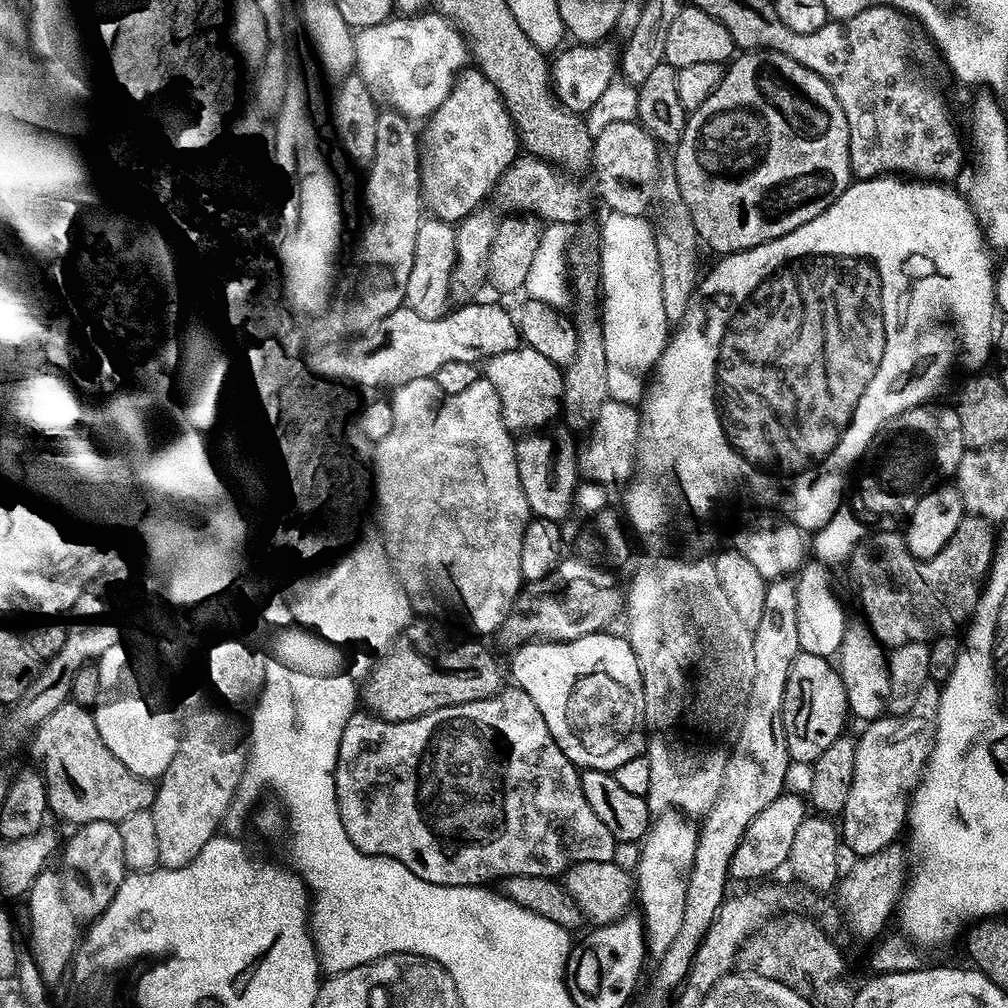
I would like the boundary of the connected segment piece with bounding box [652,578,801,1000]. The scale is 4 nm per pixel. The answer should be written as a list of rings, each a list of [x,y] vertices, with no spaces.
[[[785,578],[769,583],[762,619],[759,620],[758,626],[752,629],[752,645],[754,646],[754,682],[750,682],[750,698],[746,702],[746,714],[744,721],[740,723],[740,732],[736,735],[732,752],[728,756],[718,798],[703,817],[704,825],[701,823],[698,828],[692,872],[688,875],[686,914],[682,918],[682,930],[678,930],[678,938],[674,938],[674,942],[670,942],[670,950],[666,950],[666,954],[659,957],[657,964],[660,965],[657,966],[656,977],[652,980],[652,996],[656,1000],[666,999],[668,992],[675,993],[683,985],[684,977],[688,975],[688,967],[692,965],[692,959],[696,956],[700,940],[714,922],[721,904],[726,899],[726,893],[729,891],[729,889],[727,890],[728,884],[730,885],[732,859],[734,850],[738,850],[738,842],[742,842],[744,835],[755,825],[752,823],[763,817],[766,806],[770,806],[770,802],[774,802],[774,798],[783,796],[786,792],[784,783],[788,780],[790,761],[782,722],[782,702],[786,690],[786,678],[790,678],[790,666],[796,655],[801,652],[798,642],[798,594],[795,579]]]

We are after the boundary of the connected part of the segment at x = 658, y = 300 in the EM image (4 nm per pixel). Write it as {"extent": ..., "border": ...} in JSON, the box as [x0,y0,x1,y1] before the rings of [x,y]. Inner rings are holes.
{"extent":[598,211,666,406],"border":[[[613,211],[607,215],[598,247],[606,342],[606,386],[611,399],[636,406],[646,395],[646,385],[666,343],[656,233],[653,221],[644,216]]]}

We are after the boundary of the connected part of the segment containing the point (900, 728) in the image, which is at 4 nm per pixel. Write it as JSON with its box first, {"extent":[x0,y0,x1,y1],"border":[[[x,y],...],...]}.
{"extent":[839,680,941,857],"border":[[[927,680],[914,698],[914,706],[904,716],[883,715],[873,720],[856,740],[854,750],[854,782],[839,821],[842,844],[857,857],[881,852],[897,843],[896,835],[903,833],[908,818],[908,806],[920,784],[924,768],[936,741],[938,706],[941,685]]]}

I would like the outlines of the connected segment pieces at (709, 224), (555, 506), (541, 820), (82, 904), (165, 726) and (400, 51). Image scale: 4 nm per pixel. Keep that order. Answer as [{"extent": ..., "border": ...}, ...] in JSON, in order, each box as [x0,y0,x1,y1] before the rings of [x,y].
[{"extent":[674,51,854,254],"border":[[[741,51],[727,65],[724,78],[714,90],[714,94],[710,94],[710,98],[706,98],[706,102],[702,102],[702,106],[695,108],[689,115],[688,125],[680,135],[680,141],[674,145],[674,152],[676,152],[674,171],[678,190],[682,194],[682,202],[686,202],[690,210],[690,218],[696,227],[697,237],[703,243],[705,240],[716,254],[741,252],[770,242],[774,238],[782,238],[790,234],[790,230],[798,230],[798,226],[806,226],[806,222],[818,218],[818,214],[826,211],[854,180],[848,153],[848,123],[846,114],[842,114],[842,106],[838,106],[838,98],[834,98],[834,90],[830,90],[828,83],[818,78],[814,70],[806,70],[806,66],[794,62],[794,58],[786,58],[786,54],[777,52]]]},{"extent":[515,422,578,522],"border":[[[560,422],[547,430],[533,430],[521,435],[515,441],[515,475],[522,482],[528,511],[535,519],[564,522],[568,511],[570,513],[573,511],[578,483],[576,466],[578,444],[572,440],[575,440],[574,433],[568,429],[567,424]]]},{"extent":[336,686,618,886],"border":[[[515,686],[505,687],[496,695],[478,702],[462,702],[454,706],[446,706],[442,710],[434,710],[425,716],[419,716],[406,722],[390,722],[373,716],[364,710],[353,712],[346,730],[342,732],[336,763],[336,809],[342,818],[342,826],[346,826],[346,834],[350,834],[350,842],[371,856],[385,856],[391,860],[402,862],[406,870],[410,870],[418,878],[438,886],[484,886],[488,880],[499,881],[506,876],[530,874],[531,876],[563,877],[564,873],[578,862],[610,862],[615,858],[618,843],[614,834],[606,828],[606,822],[594,814],[590,802],[586,800],[582,782],[581,769],[572,764],[558,746],[558,742],[548,727],[542,710],[534,704],[534,698]]]},{"extent":[63,822,126,921],"border":[[[86,822],[75,829],[68,841],[63,841],[65,873],[80,872],[80,876],[64,880],[64,897],[77,921],[95,921],[110,906],[118,886],[122,886],[126,869],[122,858],[122,834],[119,824],[114,822]]]},{"extent":[94,643,181,781],"border":[[[123,643],[110,646],[110,650],[106,650],[106,654],[95,661],[100,687],[94,705],[98,734],[102,734],[102,742],[110,754],[114,754],[114,758],[126,766],[126,770],[145,780],[155,781],[170,766],[178,750],[181,729],[178,724],[176,728],[176,720],[170,713],[152,708],[151,702],[144,697],[136,681],[136,672],[132,669],[132,660],[124,647]]]},{"extent":[354,10,470,118],"border":[[[435,10],[397,15],[385,24],[359,29],[354,39],[359,67],[368,74],[367,83],[384,95],[395,111],[409,118],[431,117],[446,102],[457,76],[465,71],[464,63],[470,60],[464,33]]]}]

